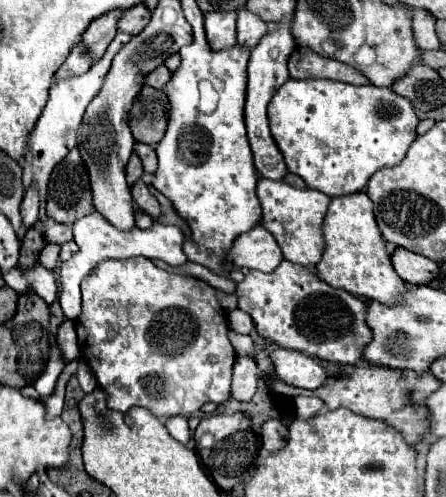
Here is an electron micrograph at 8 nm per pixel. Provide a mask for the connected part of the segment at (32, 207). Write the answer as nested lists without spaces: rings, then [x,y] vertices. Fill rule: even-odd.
[[[29,188],[25,192],[25,198],[21,202],[21,218],[23,218],[23,228],[29,230],[37,222],[37,210],[39,210],[39,196],[35,188]]]

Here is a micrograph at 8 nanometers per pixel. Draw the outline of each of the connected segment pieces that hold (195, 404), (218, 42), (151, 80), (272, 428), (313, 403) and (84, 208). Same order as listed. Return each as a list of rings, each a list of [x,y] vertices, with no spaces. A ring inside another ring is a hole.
[[[135,256],[125,260],[103,260],[97,264],[91,276],[81,282],[81,292],[83,312],[75,320],[79,350],[95,372],[99,386],[107,392],[107,406],[111,410],[127,412],[131,406],[141,406],[157,418],[169,418],[199,412],[205,402],[223,404],[231,398],[235,350],[227,338],[227,314],[221,308],[217,290],[213,286],[191,276],[169,274],[157,268],[149,258]],[[183,312],[193,316],[193,342],[185,342],[183,338]],[[165,342],[177,342],[173,346],[179,346],[179,350],[167,350]]]
[[[207,12],[205,34],[209,46],[213,46],[217,52],[237,46],[235,20],[237,20],[237,12]]]
[[[159,66],[153,72],[149,72],[149,76],[145,78],[145,82],[149,86],[153,86],[153,88],[163,88],[169,82],[169,78],[171,78],[171,72],[165,66]]]
[[[267,420],[263,424],[261,430],[261,438],[263,438],[263,446],[269,452],[277,452],[279,448],[283,448],[283,444],[287,442],[287,426],[279,420]]]
[[[299,396],[295,398],[295,412],[299,418],[313,418],[315,414],[319,414],[323,410],[323,400],[321,398],[307,398],[307,396]]]
[[[77,148],[53,168],[49,178],[47,216],[55,222],[71,226],[75,220],[95,212],[89,172]]]

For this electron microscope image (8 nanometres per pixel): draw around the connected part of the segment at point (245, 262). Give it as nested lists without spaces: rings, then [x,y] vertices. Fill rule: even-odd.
[[[257,224],[249,232],[235,238],[231,250],[227,252],[227,260],[237,268],[245,266],[261,272],[273,272],[283,260],[283,254],[275,238],[261,224]]]

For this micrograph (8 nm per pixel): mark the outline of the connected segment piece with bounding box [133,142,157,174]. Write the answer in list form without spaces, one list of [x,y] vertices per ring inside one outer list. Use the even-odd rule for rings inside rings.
[[[137,142],[133,150],[135,150],[135,154],[141,158],[141,162],[143,162],[143,170],[149,172],[149,174],[153,174],[155,168],[157,168],[157,154],[155,154],[153,146],[145,146],[145,144]]]

